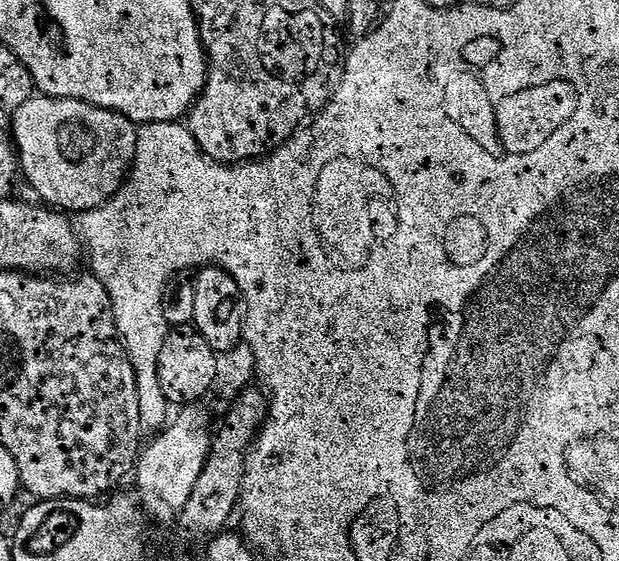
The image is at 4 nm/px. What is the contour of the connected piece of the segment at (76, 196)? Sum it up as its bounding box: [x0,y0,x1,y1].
[11,95,137,214]

